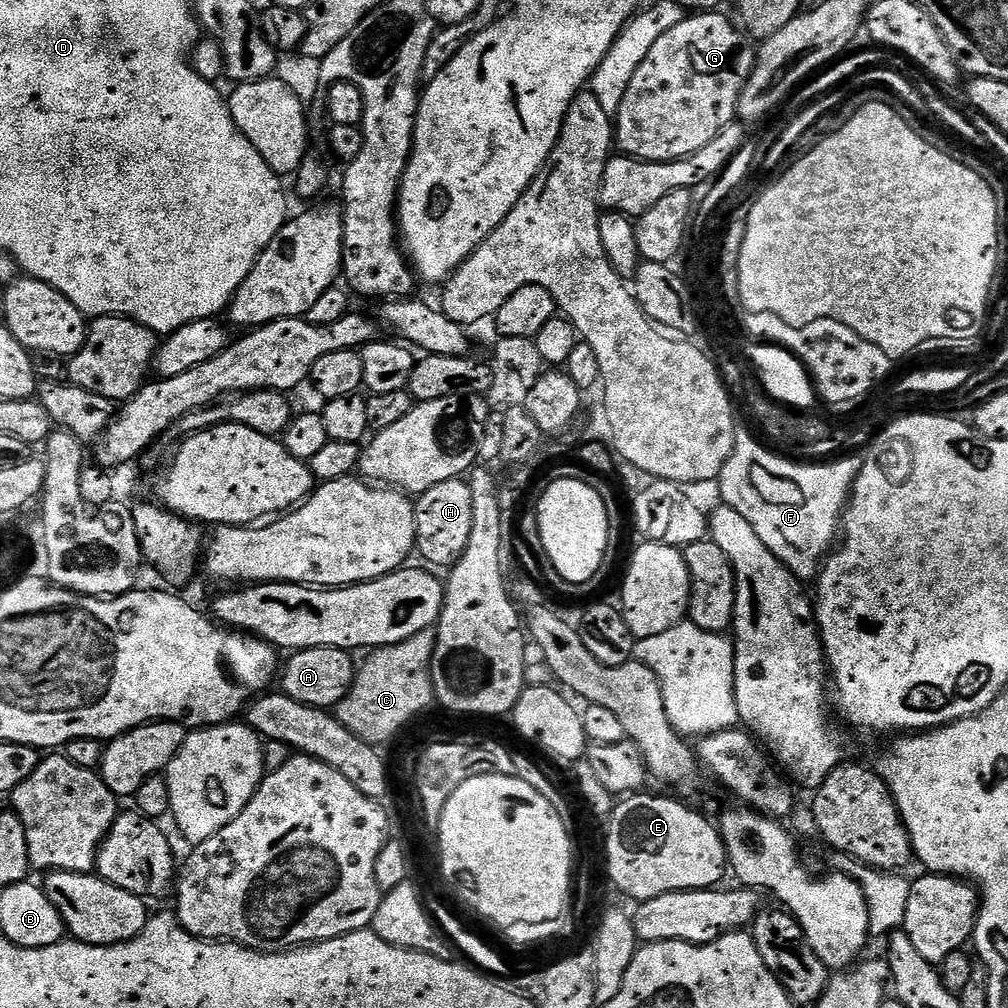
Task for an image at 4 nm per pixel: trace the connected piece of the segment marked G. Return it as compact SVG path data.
M700 10L688 14L651 47L650 54L635 71L614 117L614 144L623 155L650 162L684 160L690 154L698 154L702 146L710 146L726 126L733 124L737 119L739 95L756 66L758 55L757 41L737 24L720 10Z

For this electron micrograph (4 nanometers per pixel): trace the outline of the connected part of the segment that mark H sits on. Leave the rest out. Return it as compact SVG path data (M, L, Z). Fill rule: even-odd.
M467 479L438 482L430 490L419 493L416 506L416 546L415 551L425 560L425 565L433 569L451 569L466 554L470 543L470 532L474 530L474 498L470 494Z

